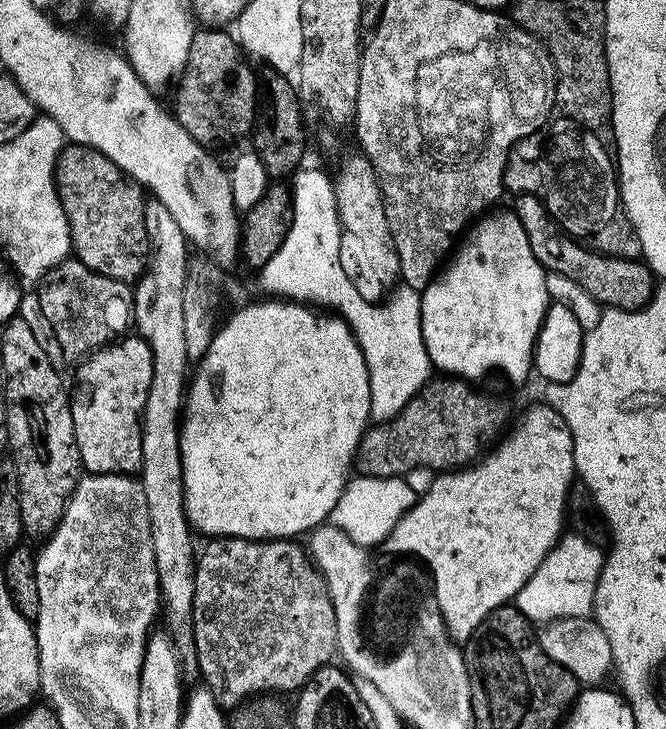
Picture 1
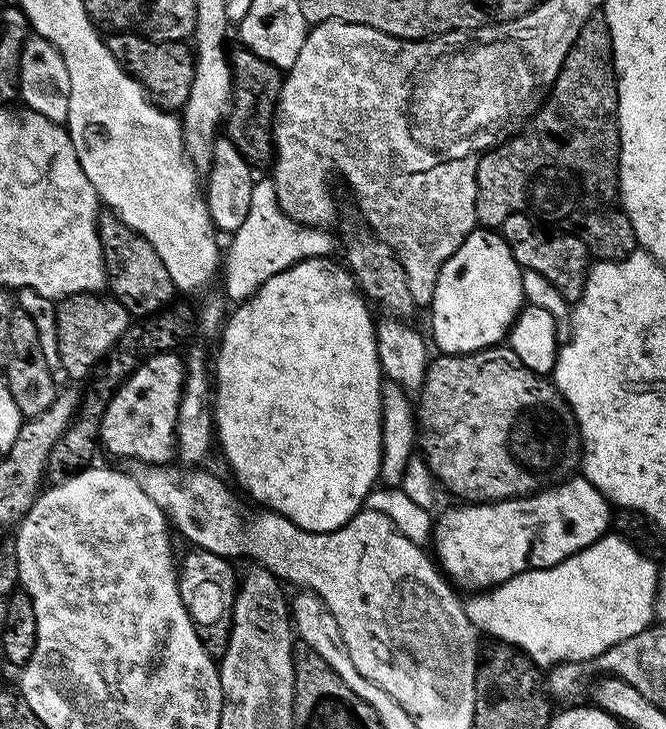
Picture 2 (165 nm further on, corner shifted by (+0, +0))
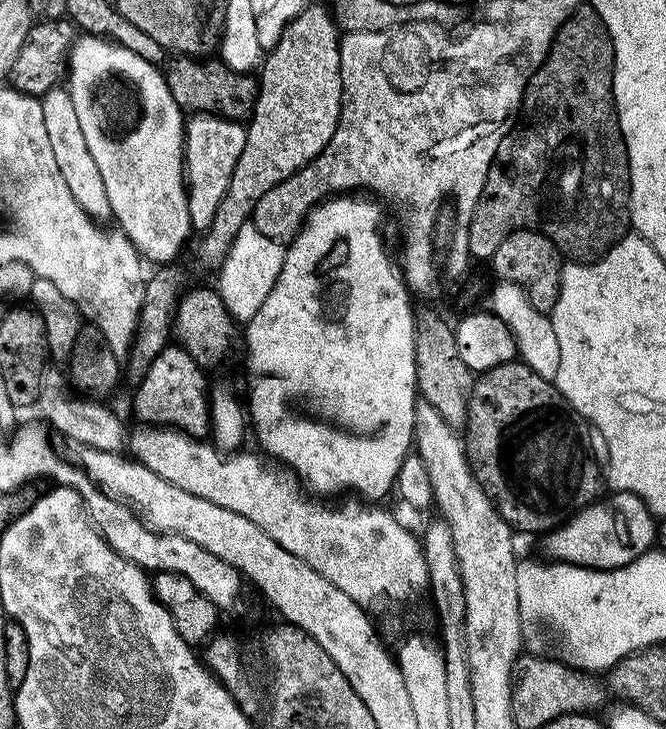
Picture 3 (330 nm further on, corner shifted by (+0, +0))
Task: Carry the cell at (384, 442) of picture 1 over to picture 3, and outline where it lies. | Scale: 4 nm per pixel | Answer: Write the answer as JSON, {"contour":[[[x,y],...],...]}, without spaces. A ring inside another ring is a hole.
{"contour":[[[519,359],[500,364],[498,367],[491,368],[488,372],[481,372],[475,377],[472,397],[468,399],[467,432],[468,437],[465,435],[462,443],[468,453],[468,465],[472,467],[472,473],[475,474],[482,490],[494,501],[500,515],[517,533],[540,532],[539,534],[547,534],[561,521],[571,516],[573,512],[580,511],[599,497],[596,495],[600,492],[600,480],[602,484],[602,464],[601,461],[600,464],[596,461],[596,456],[592,453],[592,440],[588,437],[588,432],[590,433],[588,421],[582,414],[578,414],[578,410],[574,410],[574,406],[570,406],[570,402],[566,402],[566,398],[557,390],[553,381],[542,378],[542,374],[530,370],[530,366],[526,366]]]}

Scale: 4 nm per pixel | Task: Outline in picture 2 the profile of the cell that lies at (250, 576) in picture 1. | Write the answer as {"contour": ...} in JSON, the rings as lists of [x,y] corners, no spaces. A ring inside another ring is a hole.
{"contour":[[[193,547],[178,564],[180,597],[188,612],[191,627],[199,634],[202,646],[213,658],[224,655],[228,649],[228,632],[232,628],[232,604],[236,600],[238,572],[232,569],[233,561],[226,556],[210,554],[210,550]]]}

